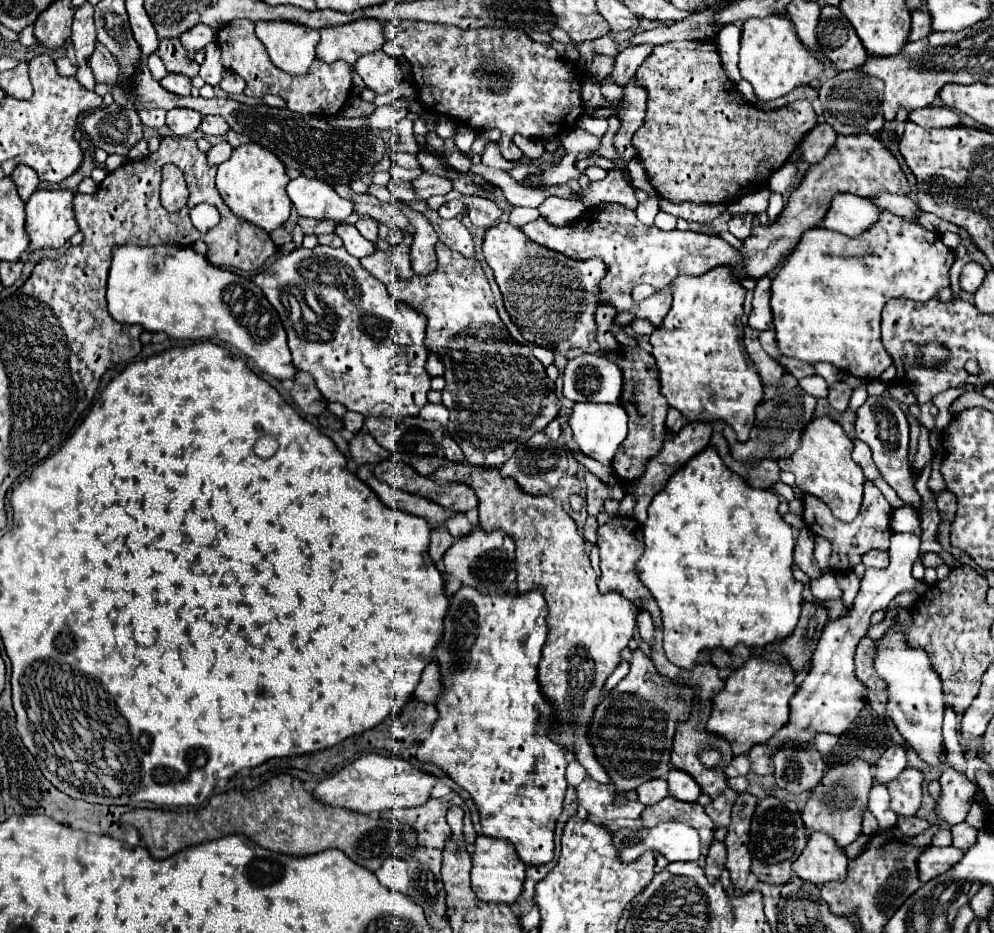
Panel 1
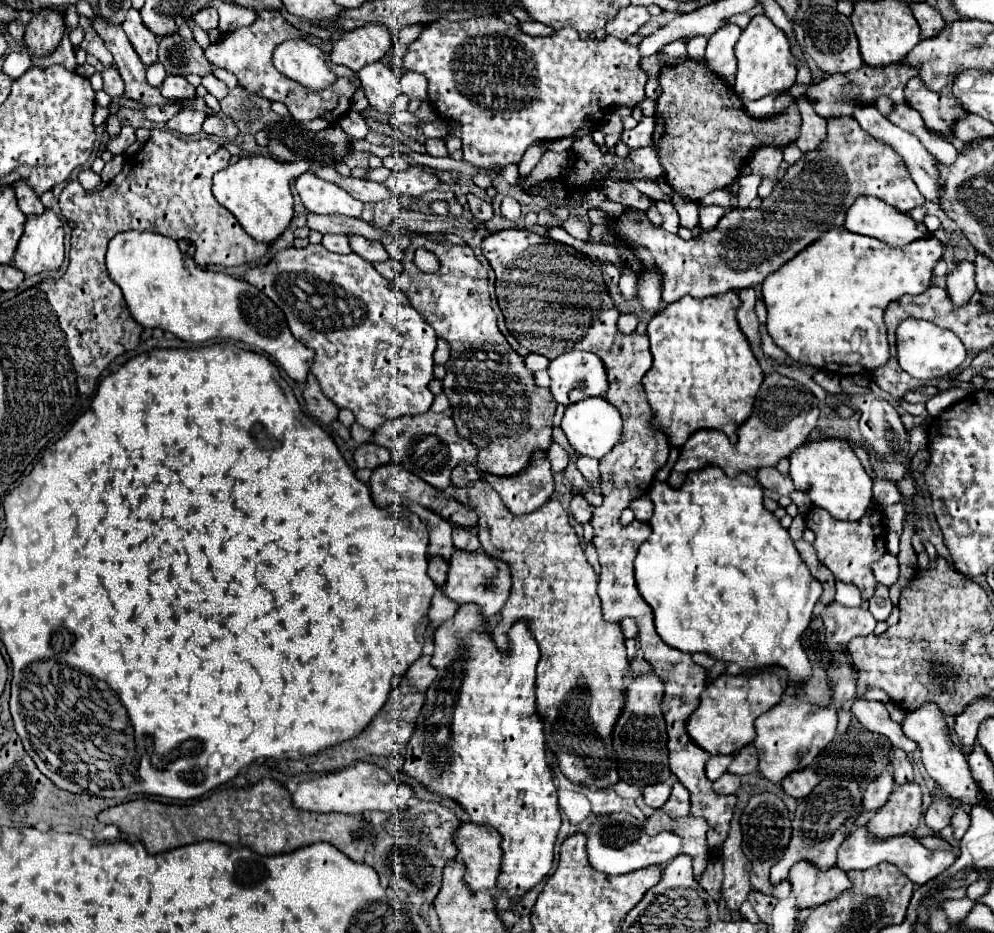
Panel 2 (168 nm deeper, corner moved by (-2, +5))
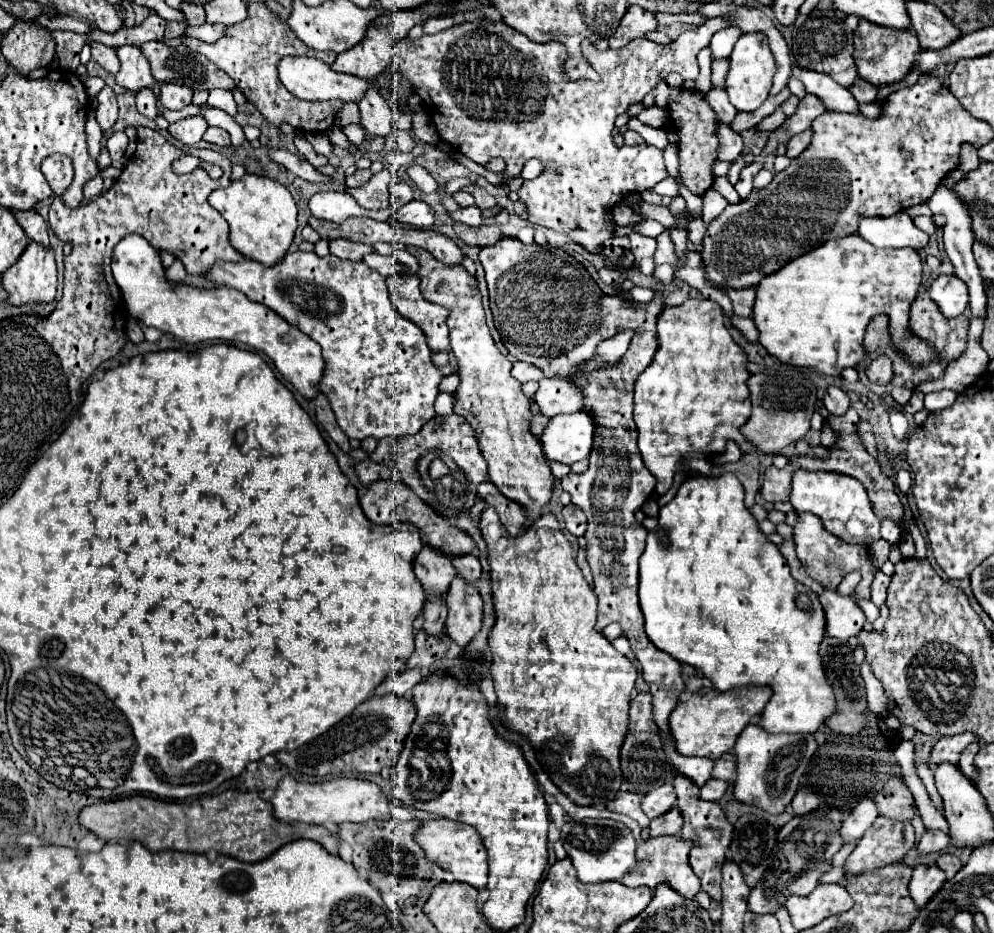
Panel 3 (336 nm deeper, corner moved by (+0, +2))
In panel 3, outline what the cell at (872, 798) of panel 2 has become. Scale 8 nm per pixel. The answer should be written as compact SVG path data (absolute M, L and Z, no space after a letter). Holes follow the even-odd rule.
M863 799L857 803L857 807L843 819L841 823L841 839L843 843L851 843L851 841L859 841L865 831L871 827L871 823L877 817L877 807L871 799Z

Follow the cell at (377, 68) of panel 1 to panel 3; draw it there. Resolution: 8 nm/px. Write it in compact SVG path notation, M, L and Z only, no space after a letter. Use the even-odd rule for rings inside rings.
M369 87L365 97L359 101L359 125L367 135L375 137L387 137L393 129L393 117L389 103L375 91L375 87Z

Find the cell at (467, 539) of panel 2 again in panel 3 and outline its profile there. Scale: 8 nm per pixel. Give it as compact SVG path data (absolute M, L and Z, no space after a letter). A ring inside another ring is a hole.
M465 555L465 557L459 557L459 559L453 559L453 567L457 571L459 577L465 579L465 583L475 583L481 575L481 565L479 565L479 559L473 557L473 555Z

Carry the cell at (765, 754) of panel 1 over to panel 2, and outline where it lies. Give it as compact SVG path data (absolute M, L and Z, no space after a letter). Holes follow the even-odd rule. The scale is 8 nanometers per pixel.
M747 744L745 748L741 748L741 752L735 754L735 760L731 762L729 772L743 776L743 774L757 772L757 766L759 766L759 752L753 744Z

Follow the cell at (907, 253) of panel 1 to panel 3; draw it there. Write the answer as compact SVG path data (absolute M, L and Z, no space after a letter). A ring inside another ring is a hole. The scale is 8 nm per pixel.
M859 235L831 239L823 243L823 247L793 259L779 271L761 279L753 305L753 321L759 329L759 343L781 363L811 367L837 377L845 367L855 367L861 359L865 359L861 345L871 317L877 313L909 315L909 305L913 303L919 285L921 257L915 249L877 249Z

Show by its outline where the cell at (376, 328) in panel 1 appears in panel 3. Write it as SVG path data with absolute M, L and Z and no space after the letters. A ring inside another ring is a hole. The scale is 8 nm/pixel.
M295 251L287 253L285 259L275 267L263 267L261 263L249 259L237 263L217 261L203 273L203 277L215 281L217 285L243 291L251 301L267 305L287 323L299 327L305 335L321 345L323 359L327 363L321 391L329 399L331 409L337 415L337 423L347 437L359 441L373 437L381 441L397 435L415 435L429 419L435 417L433 403L439 393L439 383L443 377L454 373L454 369L451 365L433 365L423 331L395 309L383 275L367 267L363 261L351 263L335 259L333 255L317 257L315 253Z

